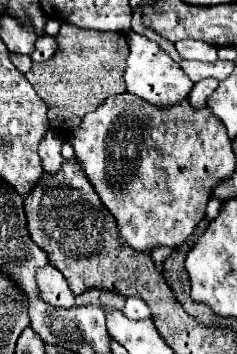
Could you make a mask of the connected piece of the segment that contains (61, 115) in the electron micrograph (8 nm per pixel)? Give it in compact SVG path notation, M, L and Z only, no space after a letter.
M60 23L60 31L54 37L58 43L52 59L44 63L34 63L26 73L40 99L48 105L48 121L56 133L68 135L74 131L86 113L94 111L104 99L116 93L124 93L124 69L128 57L128 43L124 33L102 33L72 27L70 23Z

